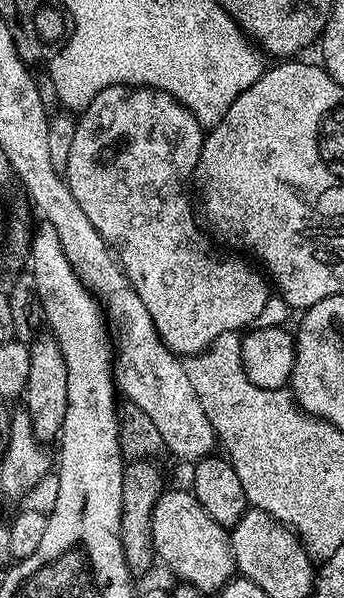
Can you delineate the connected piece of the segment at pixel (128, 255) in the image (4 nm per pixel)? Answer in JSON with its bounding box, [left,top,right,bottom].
[65,85,269,359]

